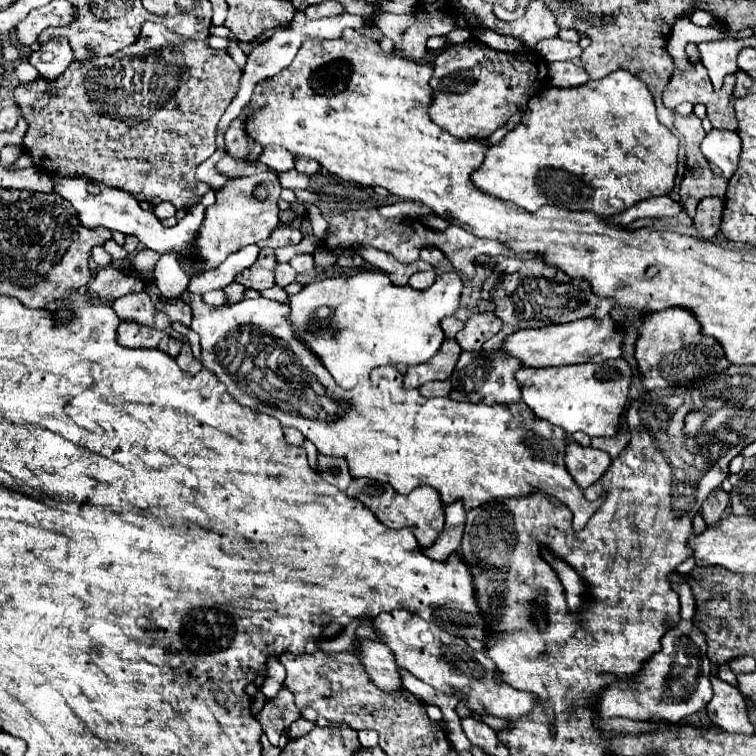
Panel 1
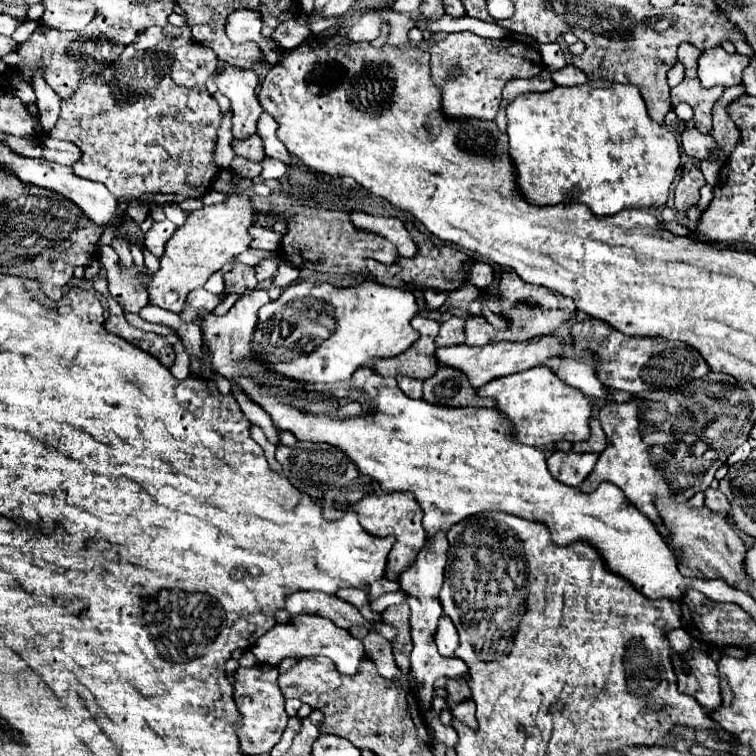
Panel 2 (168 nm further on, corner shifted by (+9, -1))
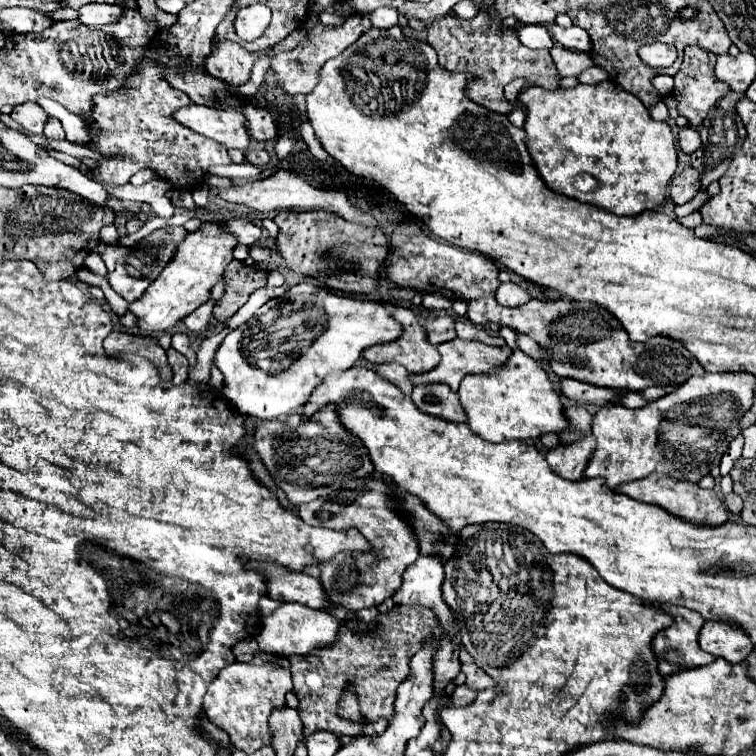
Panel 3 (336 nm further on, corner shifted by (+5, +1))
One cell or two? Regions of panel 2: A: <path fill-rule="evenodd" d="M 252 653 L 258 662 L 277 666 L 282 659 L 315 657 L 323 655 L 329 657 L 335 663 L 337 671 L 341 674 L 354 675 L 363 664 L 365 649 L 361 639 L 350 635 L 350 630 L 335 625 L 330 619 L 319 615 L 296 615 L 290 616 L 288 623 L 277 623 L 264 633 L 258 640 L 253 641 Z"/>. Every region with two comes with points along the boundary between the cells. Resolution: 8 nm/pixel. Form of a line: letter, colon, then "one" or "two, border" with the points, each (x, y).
A: one

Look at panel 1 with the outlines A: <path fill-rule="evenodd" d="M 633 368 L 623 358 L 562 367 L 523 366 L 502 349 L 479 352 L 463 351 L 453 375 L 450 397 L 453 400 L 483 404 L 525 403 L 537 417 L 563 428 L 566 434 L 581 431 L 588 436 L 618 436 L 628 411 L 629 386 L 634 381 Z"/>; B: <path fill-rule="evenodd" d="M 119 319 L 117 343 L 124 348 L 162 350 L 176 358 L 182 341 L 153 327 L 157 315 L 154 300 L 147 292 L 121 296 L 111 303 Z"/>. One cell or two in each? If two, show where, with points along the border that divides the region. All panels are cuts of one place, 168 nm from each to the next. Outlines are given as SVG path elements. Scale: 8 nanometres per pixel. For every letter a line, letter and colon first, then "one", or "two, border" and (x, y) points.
A: two, border (522, 365), (515, 372), (515, 377), (520, 383), (521, 401)
B: two, border (119, 321), (142, 323), (145, 326), (152, 327)

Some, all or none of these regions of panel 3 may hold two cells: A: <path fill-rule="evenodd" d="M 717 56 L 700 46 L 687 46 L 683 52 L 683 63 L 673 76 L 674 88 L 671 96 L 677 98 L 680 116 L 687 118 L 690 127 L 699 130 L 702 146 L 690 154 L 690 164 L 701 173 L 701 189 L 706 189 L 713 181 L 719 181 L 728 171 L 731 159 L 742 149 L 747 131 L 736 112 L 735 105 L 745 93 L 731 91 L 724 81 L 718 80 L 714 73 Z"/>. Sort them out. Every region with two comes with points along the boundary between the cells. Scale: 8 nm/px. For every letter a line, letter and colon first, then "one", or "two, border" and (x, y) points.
A: two, border (730, 91), (709, 109), (699, 128)

